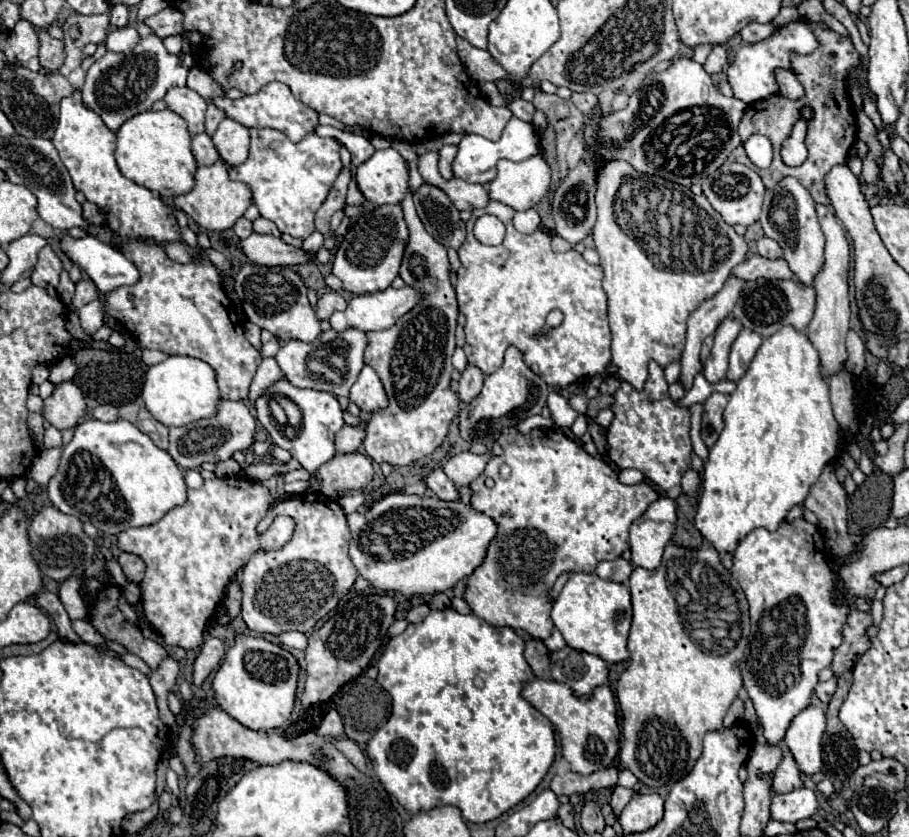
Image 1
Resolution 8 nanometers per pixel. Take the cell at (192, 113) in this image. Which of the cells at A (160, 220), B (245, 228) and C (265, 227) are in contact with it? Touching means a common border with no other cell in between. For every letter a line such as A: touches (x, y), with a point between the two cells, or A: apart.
A: apart
B: apart
C: apart

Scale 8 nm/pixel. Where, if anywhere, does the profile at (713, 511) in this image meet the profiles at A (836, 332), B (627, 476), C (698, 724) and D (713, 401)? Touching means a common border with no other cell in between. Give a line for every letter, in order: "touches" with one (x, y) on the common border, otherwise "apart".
A: touches (817, 352)
B: apart
C: touches (713, 546)
D: touches (722, 421)

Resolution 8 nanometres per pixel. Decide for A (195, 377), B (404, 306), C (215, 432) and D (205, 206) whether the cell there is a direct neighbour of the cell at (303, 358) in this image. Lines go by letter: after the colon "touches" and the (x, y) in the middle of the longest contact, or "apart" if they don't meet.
A: apart
B: touches (349, 327)
C: apart
D: apart

